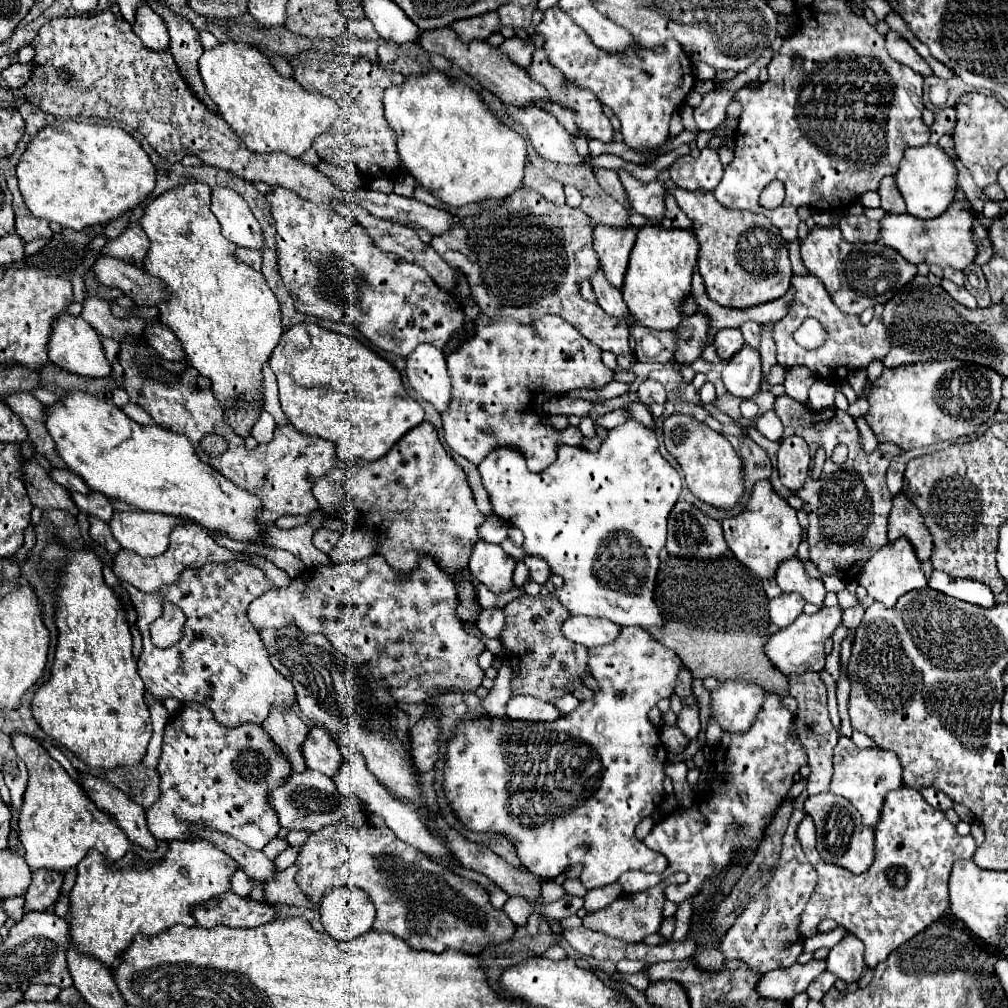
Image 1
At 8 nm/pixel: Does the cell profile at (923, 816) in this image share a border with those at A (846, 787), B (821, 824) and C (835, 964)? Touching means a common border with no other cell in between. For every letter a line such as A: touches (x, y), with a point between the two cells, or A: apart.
A: touches (883, 804)
B: touches (848, 869)
C: touches (861, 943)

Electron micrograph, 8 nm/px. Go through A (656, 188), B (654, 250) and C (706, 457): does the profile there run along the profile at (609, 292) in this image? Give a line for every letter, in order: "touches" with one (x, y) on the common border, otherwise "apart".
A: apart
B: touches (626, 305)
C: apart

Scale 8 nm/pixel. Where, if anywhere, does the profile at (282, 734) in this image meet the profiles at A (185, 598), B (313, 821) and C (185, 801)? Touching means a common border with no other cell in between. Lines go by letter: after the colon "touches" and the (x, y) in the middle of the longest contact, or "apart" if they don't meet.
A: touches (269, 712)
B: touches (299, 772)
C: touches (277, 747)

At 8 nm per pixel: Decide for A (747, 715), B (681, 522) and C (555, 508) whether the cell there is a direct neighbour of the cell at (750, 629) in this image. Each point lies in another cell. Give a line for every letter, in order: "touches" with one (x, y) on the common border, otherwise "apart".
A: touches (746, 680)
B: touches (698, 559)
C: touches (655, 601)

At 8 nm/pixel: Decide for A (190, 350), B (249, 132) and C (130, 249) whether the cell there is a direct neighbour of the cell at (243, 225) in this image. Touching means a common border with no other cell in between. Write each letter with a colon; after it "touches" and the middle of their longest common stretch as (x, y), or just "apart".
A: touches (218, 220)
B: apart
C: apart

